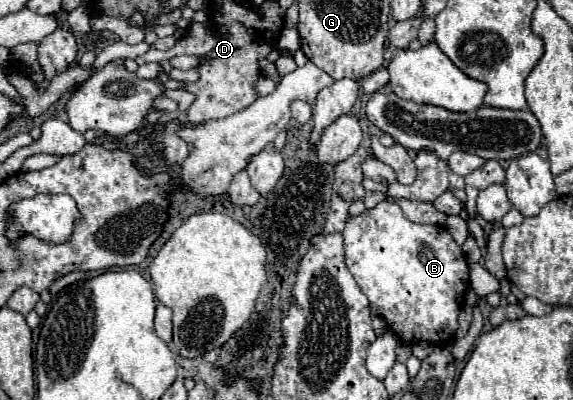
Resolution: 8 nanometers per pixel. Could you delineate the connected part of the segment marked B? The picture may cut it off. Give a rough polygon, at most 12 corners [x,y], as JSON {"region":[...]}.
{"region":[[382,201],[346,265],[408,345],[448,343],[470,287],[440,225]]}

